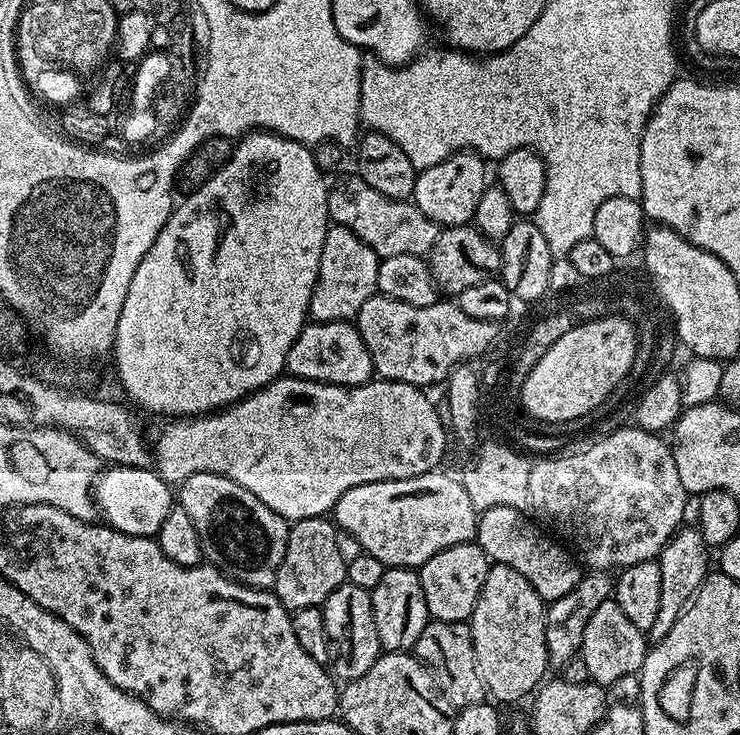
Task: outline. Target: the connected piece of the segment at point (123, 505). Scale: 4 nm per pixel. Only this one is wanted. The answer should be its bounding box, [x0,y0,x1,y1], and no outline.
[96,466,174,537]

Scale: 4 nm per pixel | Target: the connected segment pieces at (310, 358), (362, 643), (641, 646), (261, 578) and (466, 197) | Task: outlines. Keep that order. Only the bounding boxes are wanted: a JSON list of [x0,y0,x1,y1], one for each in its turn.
[[286,320,374,388],[322,582,382,682],[578,598,650,686],[178,472,289,589],[411,152,490,228]]

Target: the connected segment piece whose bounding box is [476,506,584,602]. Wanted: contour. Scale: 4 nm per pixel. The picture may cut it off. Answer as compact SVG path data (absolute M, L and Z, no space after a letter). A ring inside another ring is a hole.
M510 506L484 510L477 519L476 543L489 561L517 570L546 602L565 597L584 575L579 561L525 511Z

